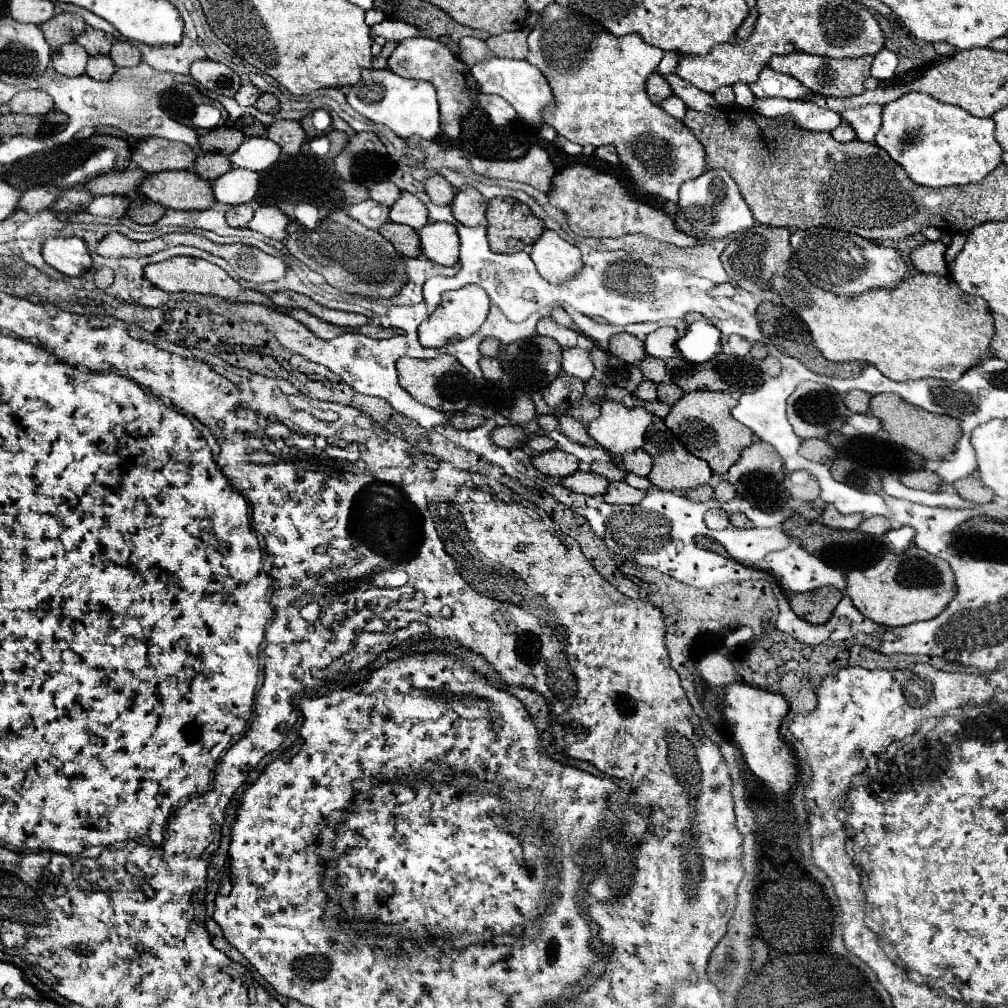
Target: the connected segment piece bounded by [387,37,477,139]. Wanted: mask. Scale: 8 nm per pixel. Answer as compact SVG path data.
M415 37L415 39L401 41L397 49L391 53L387 63L389 63L389 71L401 77L421 79L435 85L439 109L441 109L441 133L449 139L457 139L461 133L461 123L471 113L475 105L473 99L477 95L477 85L469 73L469 67L461 63L441 41L429 37Z

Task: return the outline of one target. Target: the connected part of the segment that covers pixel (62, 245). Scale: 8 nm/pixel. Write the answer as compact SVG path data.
M55 237L43 243L43 259L67 277L83 275L93 261L89 249L79 237Z

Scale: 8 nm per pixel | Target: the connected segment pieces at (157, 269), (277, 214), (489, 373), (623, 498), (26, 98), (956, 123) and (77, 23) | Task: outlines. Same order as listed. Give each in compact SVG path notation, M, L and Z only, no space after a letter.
M173 257L167 259L163 263L153 263L145 267L145 277L159 289L163 291L187 291L187 293L201 293L201 295L215 295L227 301L235 301L235 303L259 303L265 307L273 307L273 301L259 293L259 291L251 291L251 289L243 289L235 279L231 279L221 267L205 261L205 259L191 259L191 257Z
M259 207L255 209L255 215L247 227L257 233L263 233L269 239L283 241L287 235L285 231L287 225L289 225L289 219L277 207Z
M481 357L479 359L479 367L483 371L483 377L489 379L489 381L499 381L503 377L503 369L501 369L501 363L497 359Z
M625 481L609 483L607 491L603 493L605 503L639 503L645 497L645 493L639 493L639 489L631 489Z
M21 91L9 103L11 113L25 113L25 115L45 115L55 105L51 105L51 97L43 91Z
M905 93L899 99L883 107L883 125L875 137L877 145L889 153L917 185L925 187L949 187L983 181L999 163L1003 149L995 139L995 121L991 117L975 117L957 105L943 103L927 93Z
M57 13L49 21L41 23L41 31L53 49L65 43L73 43L83 33L83 29L85 21L75 13Z

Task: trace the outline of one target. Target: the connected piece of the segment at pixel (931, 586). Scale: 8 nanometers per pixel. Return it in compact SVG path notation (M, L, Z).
M915 545L905 553L885 553L883 559L869 569L855 569L845 575L847 595L853 605L871 621L885 627L909 625L937 617L955 597L955 577L947 561L929 555Z

